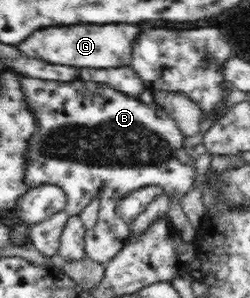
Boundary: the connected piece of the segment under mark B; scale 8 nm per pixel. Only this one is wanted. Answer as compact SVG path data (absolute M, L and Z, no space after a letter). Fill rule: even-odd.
M26 77L26 84L21 84L21 88L26 88L26 96L30 96L30 104L34 104L34 117L38 116L38 132L32 135L30 139L30 172L26 172L26 180L30 180L30 189L42 186L42 185L54 185L61 188L66 195L66 206L57 212L52 217L46 218L46 220L29 226L29 240L31 244L36 247L36 250L41 253L45 258L52 258L59 252L59 240L61 239L61 232L65 227L66 221L70 216L79 215L83 208L86 208L94 199L98 199L100 203L98 210L98 222L96 226L86 232L85 237L85 258L88 258L96 263L105 263L110 261L112 257L118 254L119 250L128 242L127 237L130 236L131 231L128 230L129 225L126 221L123 221L116 215L116 204L124 198L129 192L144 188L145 186L156 186L163 190L165 195L172 200L178 195L184 196L188 192L194 189L194 183L196 180L196 168L194 167L196 161L196 155L192 152L192 149L188 149L184 144L184 133L180 130L180 127L176 125L176 121L169 116L169 114L163 109L162 106L156 104L154 101L151 103L143 103L139 98L128 96L123 92L118 92L113 88L110 88L106 84L100 84L94 81L84 81L80 78L70 82L58 82L51 80L40 80L35 78Z

